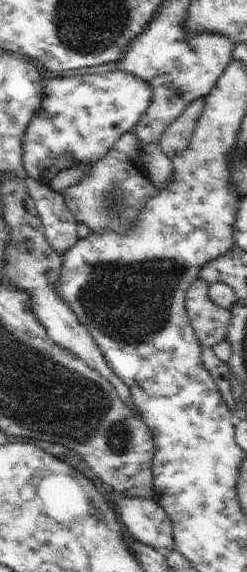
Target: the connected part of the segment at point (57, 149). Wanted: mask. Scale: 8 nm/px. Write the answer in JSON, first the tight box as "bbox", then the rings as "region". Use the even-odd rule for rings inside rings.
{"bbox":[22,71,152,183],"region":[[[109,71],[100,74],[51,78],[44,84],[42,102],[35,119],[31,119],[22,137],[22,166],[28,179],[35,178],[41,183],[49,183],[65,168],[79,163],[94,163],[109,151],[110,147],[130,131],[149,107],[152,87],[138,77],[122,71]]]}

